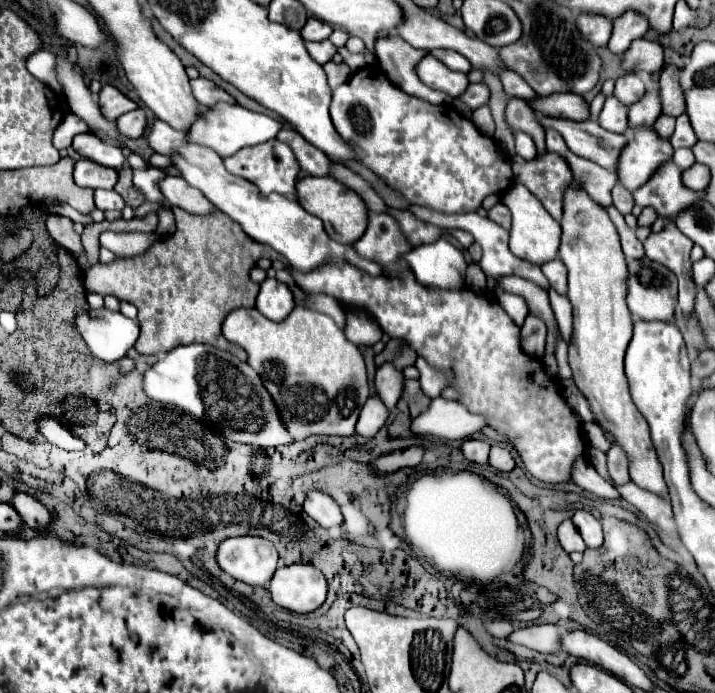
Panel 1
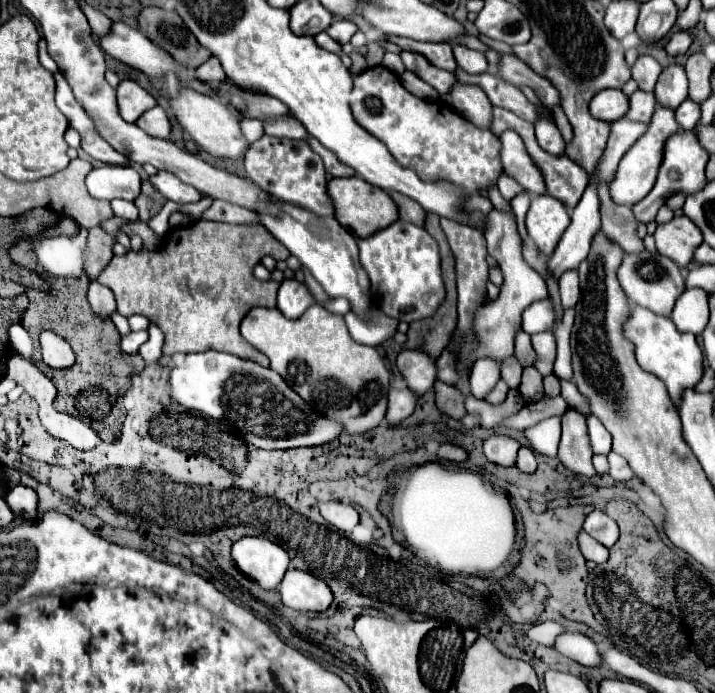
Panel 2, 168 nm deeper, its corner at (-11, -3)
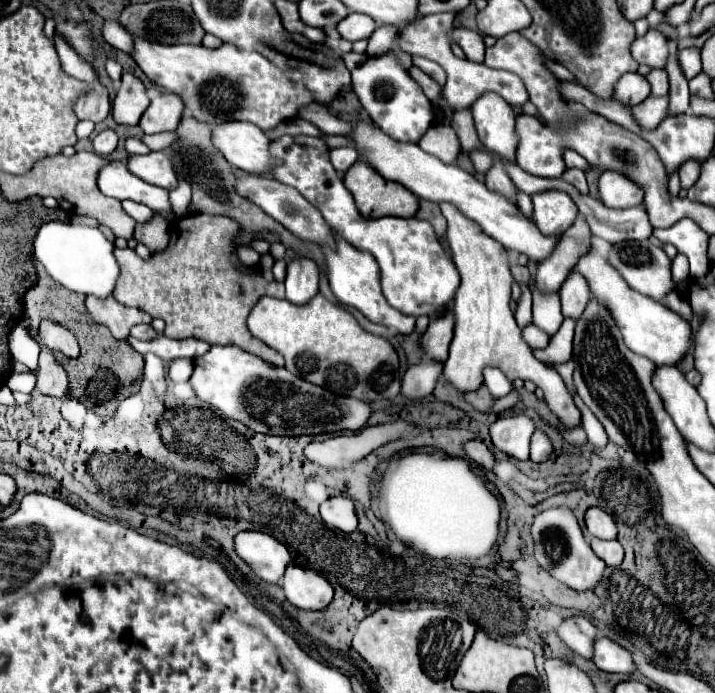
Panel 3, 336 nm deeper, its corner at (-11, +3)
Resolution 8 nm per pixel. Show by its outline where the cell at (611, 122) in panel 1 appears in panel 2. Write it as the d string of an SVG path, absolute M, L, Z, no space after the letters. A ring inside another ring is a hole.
M637 89L633 95L631 95L631 111L629 111L629 119L643 119L645 123L651 121L651 115L655 111L655 105L657 105L657 99L655 99L655 93L653 91L641 91Z

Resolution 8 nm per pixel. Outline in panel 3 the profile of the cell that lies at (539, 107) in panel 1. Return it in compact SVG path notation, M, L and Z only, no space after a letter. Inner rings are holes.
M625 73L617 83L615 83L615 93L613 99L615 101L623 101L623 105L639 105L641 101L645 101L649 95L649 83L645 77L637 75L637 73Z

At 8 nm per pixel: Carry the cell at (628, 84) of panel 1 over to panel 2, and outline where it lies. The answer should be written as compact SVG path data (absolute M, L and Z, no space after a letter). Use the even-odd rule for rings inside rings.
M641 55L633 65L633 79L639 83L639 89L653 91L661 71L663 67L659 65L657 59L653 59L651 55Z

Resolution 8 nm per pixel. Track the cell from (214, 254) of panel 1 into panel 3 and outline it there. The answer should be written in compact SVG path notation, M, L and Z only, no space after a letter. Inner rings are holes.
M187 213L181 219L175 219L169 227L171 239L165 251L157 251L153 253L149 259L141 259L133 249L115 249L115 259L119 263L119 281L115 283L115 293L113 297L123 303L125 307L135 307L141 309L145 313L149 313L151 317L159 317L165 321L165 337L171 339L201 339L209 345L237 345L247 353L253 353L257 357L261 357L263 361L281 367L283 365L283 357L267 347L263 341L255 339L247 325L245 319L249 315L249 311L255 307L255 303L259 301L259 297L263 295L271 295L271 297L283 297L285 295L285 287L283 283L277 281L265 281L261 271L255 267L245 267L239 257L237 257L237 249L243 245L251 245L255 239L263 239L267 243L277 243L279 235L275 233L245 233L241 229L241 225L237 221L233 221L231 217L221 217L221 215L205 215L205 213Z

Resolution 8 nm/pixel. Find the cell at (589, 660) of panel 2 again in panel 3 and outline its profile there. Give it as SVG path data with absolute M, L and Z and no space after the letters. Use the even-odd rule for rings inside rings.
M599 637L595 641L591 661L595 663L597 669L607 671L607 673L633 673L635 671L631 653L607 637Z

